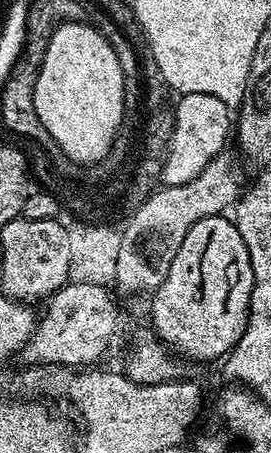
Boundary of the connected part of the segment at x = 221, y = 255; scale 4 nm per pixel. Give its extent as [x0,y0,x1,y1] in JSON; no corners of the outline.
[151,215,254,360]

